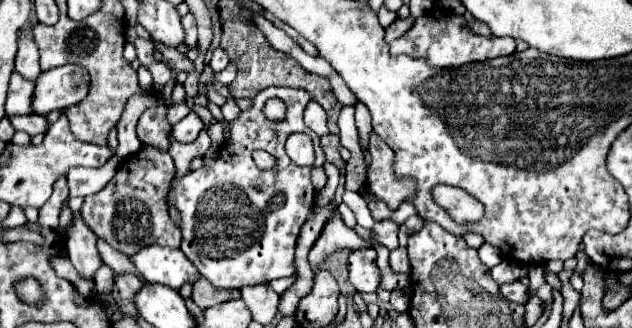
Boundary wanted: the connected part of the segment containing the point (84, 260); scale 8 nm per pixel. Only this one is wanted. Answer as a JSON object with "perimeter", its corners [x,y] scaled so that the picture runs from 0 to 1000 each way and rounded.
{"perimeter":[[[117,646],[104,762],[108,762],[111,799],[130,841],[149,841],[149,829],[161,811],[161,787],[155,774],[152,732],[155,720],[136,689],[127,646]]]}

